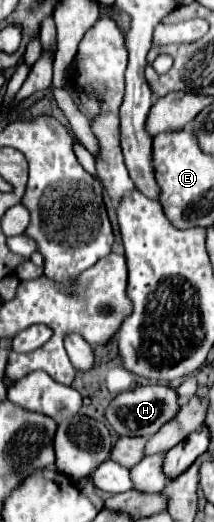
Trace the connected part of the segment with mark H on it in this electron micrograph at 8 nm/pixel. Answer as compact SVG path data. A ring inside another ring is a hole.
M139 385L133 391L119 393L105 409L105 419L119 437L151 437L179 411L177 393L169 385Z

